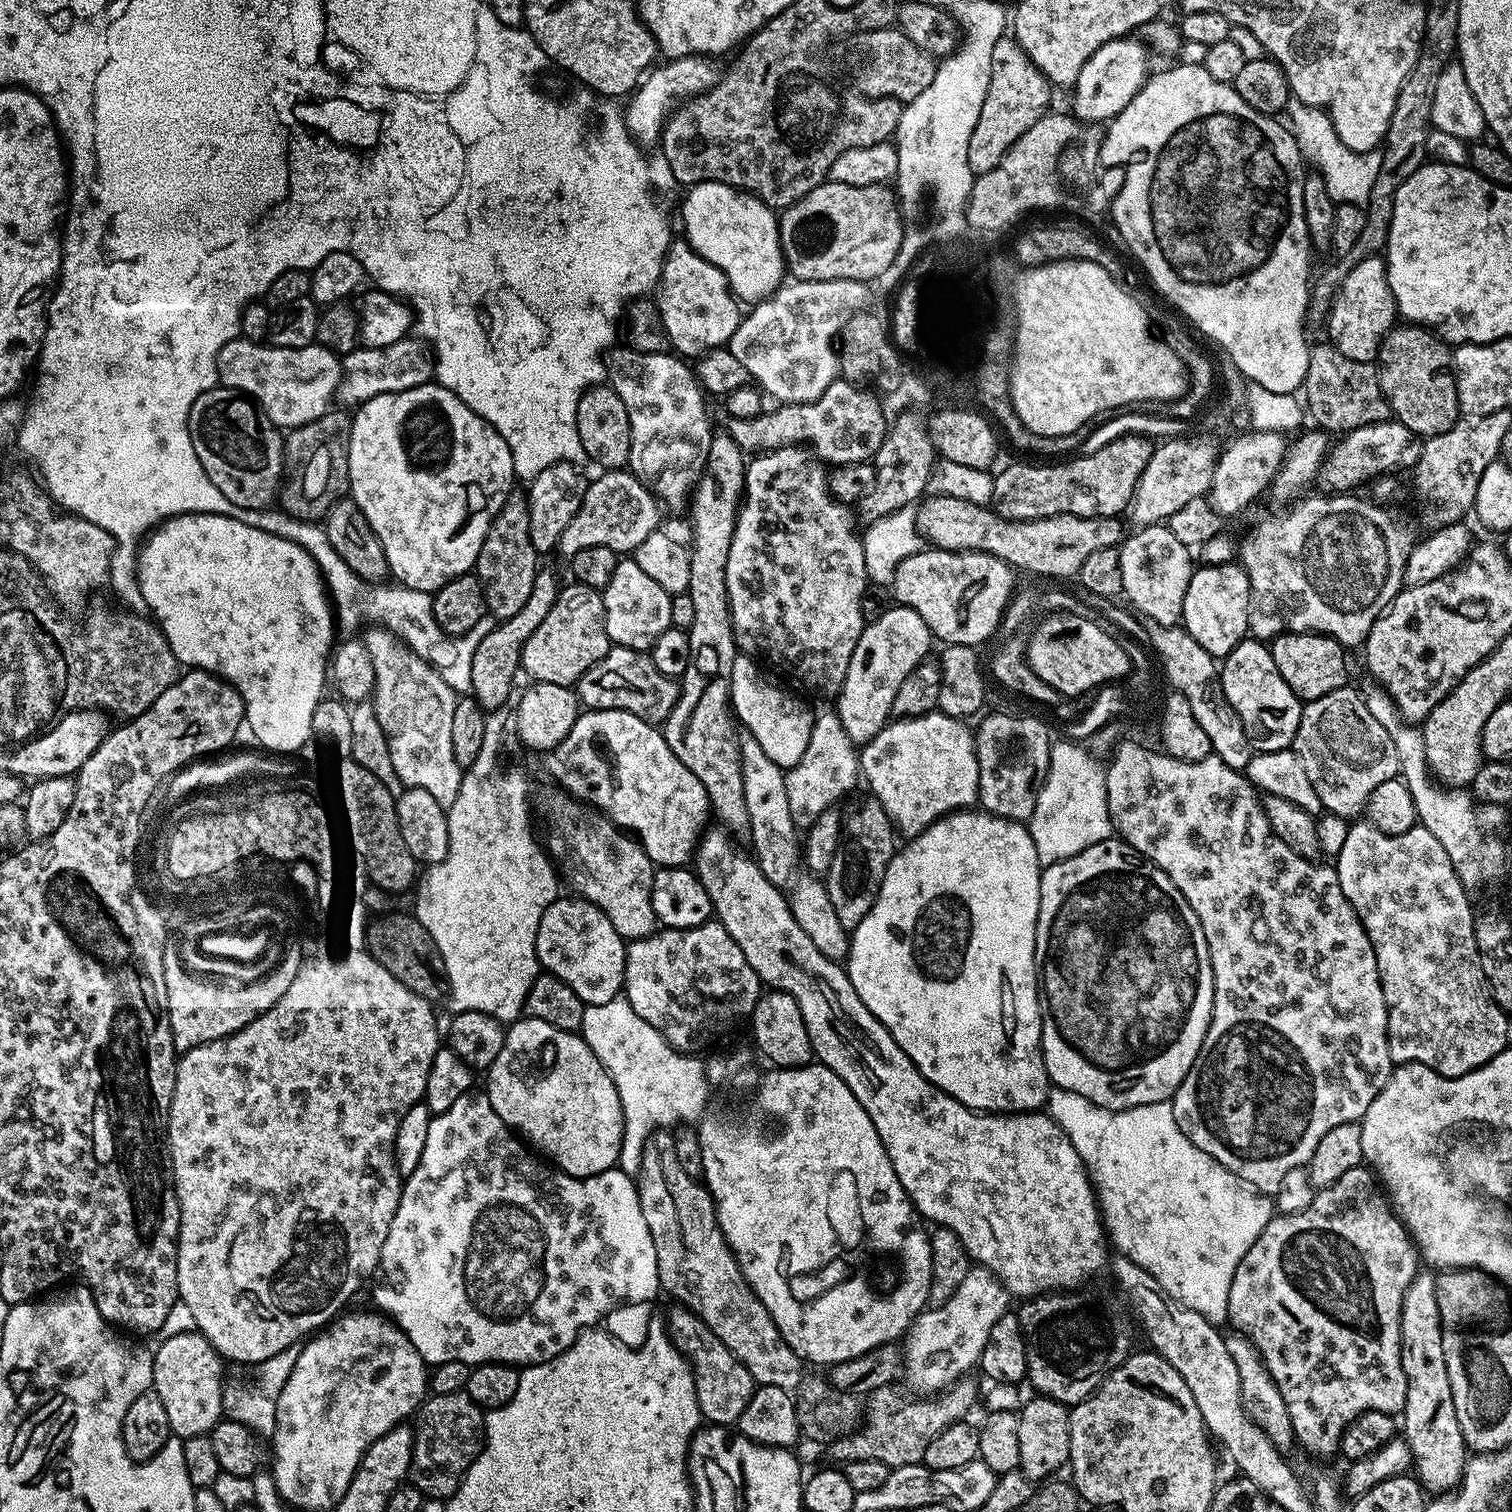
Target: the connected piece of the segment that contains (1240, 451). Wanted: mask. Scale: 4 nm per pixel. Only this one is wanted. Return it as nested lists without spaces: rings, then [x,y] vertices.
[[[1250,430],[1233,437],[1226,445],[1226,450],[1217,457],[1214,478],[1206,497],[1209,507],[1222,518],[1242,511],[1262,492],[1264,494],[1288,453],[1287,437],[1280,432]]]

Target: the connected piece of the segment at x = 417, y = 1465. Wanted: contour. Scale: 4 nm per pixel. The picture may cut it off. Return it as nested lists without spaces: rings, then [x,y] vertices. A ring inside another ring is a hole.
[[[468,1393],[429,1395],[415,1413],[412,1434],[412,1461],[408,1467],[411,1487],[417,1488],[429,1501],[447,1501],[458,1490],[460,1479],[468,1472],[468,1467],[476,1460],[476,1455],[484,1446],[484,1412],[468,1396]]]

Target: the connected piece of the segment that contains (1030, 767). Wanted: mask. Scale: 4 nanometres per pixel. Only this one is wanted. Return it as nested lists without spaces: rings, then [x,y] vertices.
[[[996,712],[993,716],[986,717],[980,725],[975,725],[974,735],[980,779],[979,807],[991,816],[1027,822],[1036,805],[1036,789],[1043,784],[1044,775],[1048,773],[1050,750],[1054,740],[1053,737],[1048,737],[1047,726],[1032,716],[1007,716],[1004,712]]]

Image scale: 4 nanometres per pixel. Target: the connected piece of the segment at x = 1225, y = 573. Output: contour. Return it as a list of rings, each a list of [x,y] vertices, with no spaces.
[[[1239,563],[1197,567],[1190,578],[1190,586],[1186,586],[1182,627],[1212,657],[1226,657],[1249,635],[1248,603],[1251,593],[1248,575]]]

